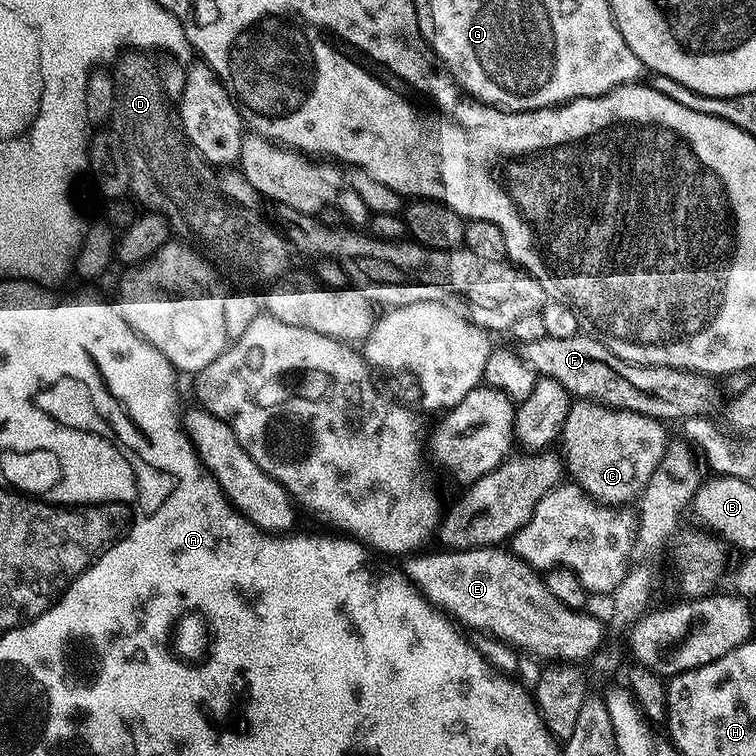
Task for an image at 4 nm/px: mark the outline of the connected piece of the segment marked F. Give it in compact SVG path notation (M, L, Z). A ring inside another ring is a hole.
M581 334L574 338L550 338L549 336L544 336L542 338L538 338L537 341L532 341L529 344L523 345L522 355L526 363L532 367L533 372L540 376L549 376L550 378L554 378L556 382L562 382L562 386L566 386L566 390L571 394L571 396L573 396L573 398L579 398L581 400L595 400L596 402L608 405L611 408L624 409L631 414L644 414L656 422L666 422L662 420L677 420L677 422L680 422L690 416L703 416L711 413L711 408L720 400L720 392L716 389L717 381L711 376L705 376L702 372L683 372L680 368L649 368L647 366L626 364L622 363L618 358L608 360L608 356L596 356L596 345L598 345L600 340L598 339L595 344L588 344L591 338L592 336L588 334Z

